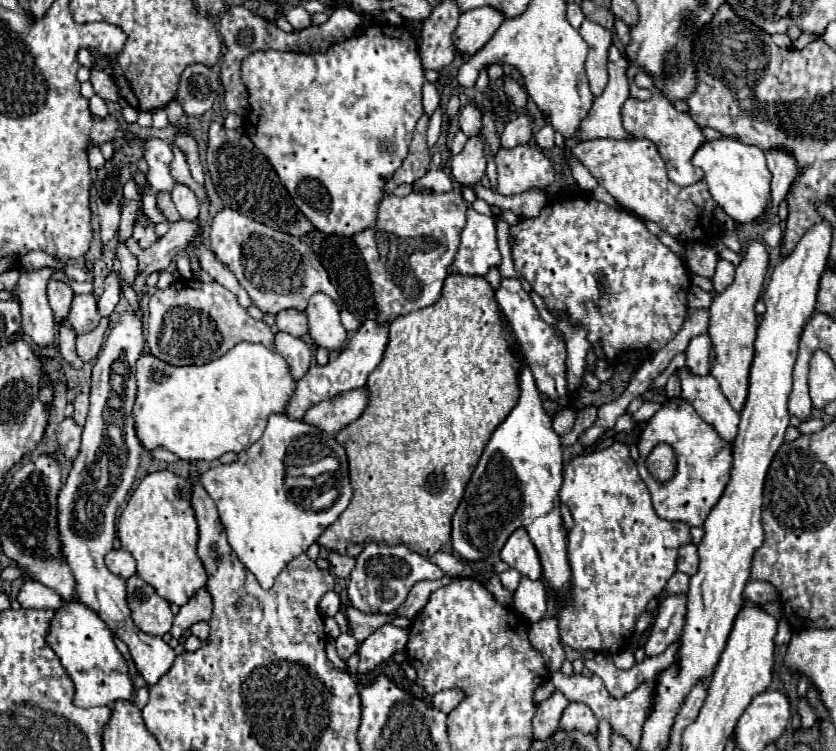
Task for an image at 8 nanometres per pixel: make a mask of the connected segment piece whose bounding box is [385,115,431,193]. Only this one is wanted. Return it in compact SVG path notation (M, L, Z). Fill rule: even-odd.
M423 115L423 117L419 119L419 123L417 123L413 141L411 141L411 145L409 145L409 155L405 157L403 165L395 171L393 181L389 181L387 187L385 187L389 193L391 193L397 185L401 185L401 183L413 183L413 181L421 179L421 177L429 171L431 155L429 155L429 149L427 149L427 143L425 143L427 125L429 125L429 117Z

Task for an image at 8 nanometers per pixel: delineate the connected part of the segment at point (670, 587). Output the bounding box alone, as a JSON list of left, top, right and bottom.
[665,571,689,595]

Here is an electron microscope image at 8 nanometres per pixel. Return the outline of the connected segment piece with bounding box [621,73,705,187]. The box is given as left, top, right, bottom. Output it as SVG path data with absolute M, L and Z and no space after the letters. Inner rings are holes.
M637 73L635 75L635 83L639 87L647 87L651 89L651 99L649 101L641 101L635 97L629 97L621 109L621 117L623 117L623 127L633 135L633 137L641 137L641 139L649 139L655 143L659 155L663 157L665 165L667 165L667 175L675 185L687 187L693 185L697 181L703 179L703 171L699 171L697 167L691 165L691 155L699 149L699 143L705 143L705 137L701 133L701 127L691 119L689 113L681 113L673 107L671 101L667 101L663 95L659 95L659 91L655 91L655 87L651 85L651 79L645 73Z

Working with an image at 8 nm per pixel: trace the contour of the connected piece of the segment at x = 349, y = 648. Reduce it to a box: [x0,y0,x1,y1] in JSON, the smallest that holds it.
[337,633,357,659]

